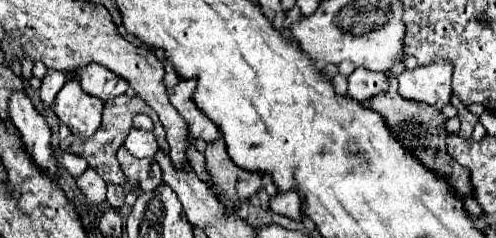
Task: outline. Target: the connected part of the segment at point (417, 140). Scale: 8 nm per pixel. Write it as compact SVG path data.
M388 74L390 78L390 88L388 92L384 92L382 96L374 96L370 102L368 102L368 108L380 112L384 116L384 120L388 120L388 126L392 128L392 132L396 132L396 138L426 166L426 168L432 168L434 172L440 172L452 186L454 190L462 196L462 198L474 198L474 190L472 190L472 182L470 182L470 172L468 168L460 166L450 154L448 154L448 148L446 148L446 138L448 138L448 132L446 132L446 116L438 110L438 108L432 108L428 104L416 104L412 100L404 100L400 94L398 94L398 88L396 88L396 78L392 74Z

